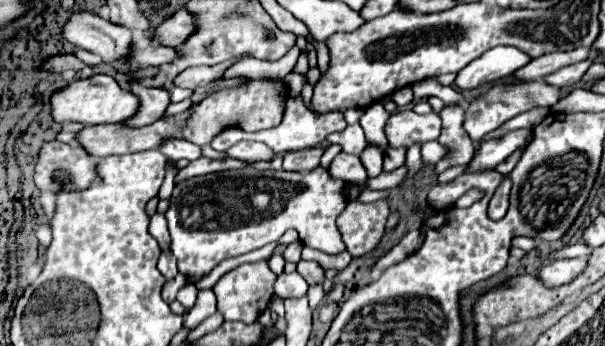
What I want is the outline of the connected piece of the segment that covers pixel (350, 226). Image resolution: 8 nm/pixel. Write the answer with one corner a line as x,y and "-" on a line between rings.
358,200
346,202
346,208
336,220
338,230
344,238
346,250
356,258
370,254
384,236
384,222
390,206
386,200
362,204

